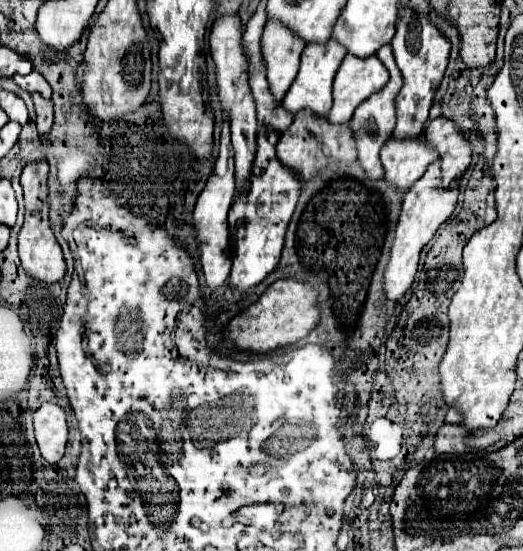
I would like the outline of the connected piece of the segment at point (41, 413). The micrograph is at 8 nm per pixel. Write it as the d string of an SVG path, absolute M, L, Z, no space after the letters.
M44 403L34 411L34 435L42 457L48 463L56 463L64 457L68 441L66 413L56 403Z

